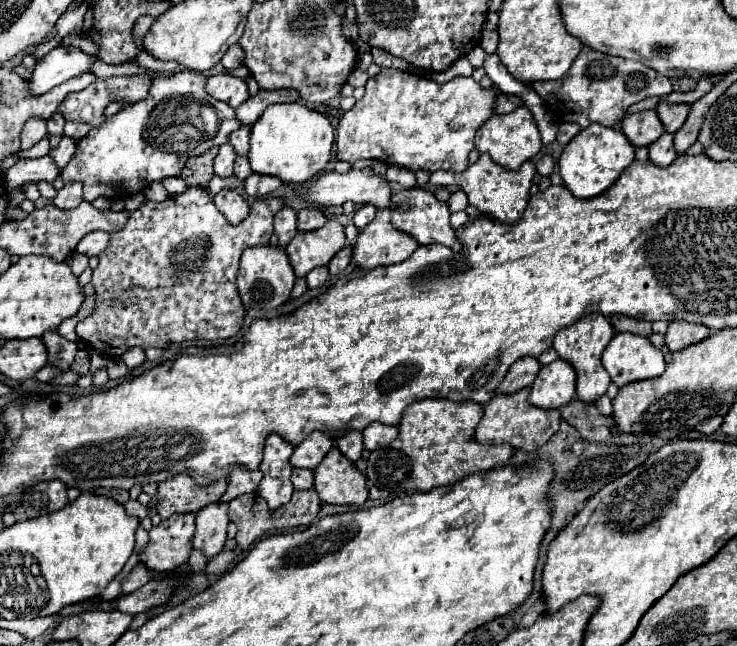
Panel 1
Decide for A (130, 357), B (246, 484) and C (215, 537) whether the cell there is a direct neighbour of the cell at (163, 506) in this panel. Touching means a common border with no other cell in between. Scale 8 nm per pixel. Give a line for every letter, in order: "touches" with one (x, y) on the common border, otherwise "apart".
A: apart
B: touches (225, 490)
C: touches (206, 505)

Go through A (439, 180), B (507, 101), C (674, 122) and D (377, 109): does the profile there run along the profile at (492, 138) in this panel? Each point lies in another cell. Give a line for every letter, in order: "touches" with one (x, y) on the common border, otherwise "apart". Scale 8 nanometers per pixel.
A: touches (499, 163)
B: touches (510, 111)
C: apart
D: touches (478, 130)

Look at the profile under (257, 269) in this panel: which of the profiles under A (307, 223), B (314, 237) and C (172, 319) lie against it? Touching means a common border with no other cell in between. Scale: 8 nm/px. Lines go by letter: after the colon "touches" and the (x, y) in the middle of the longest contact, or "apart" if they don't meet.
A: apart
B: touches (290, 263)
C: touches (237, 273)

